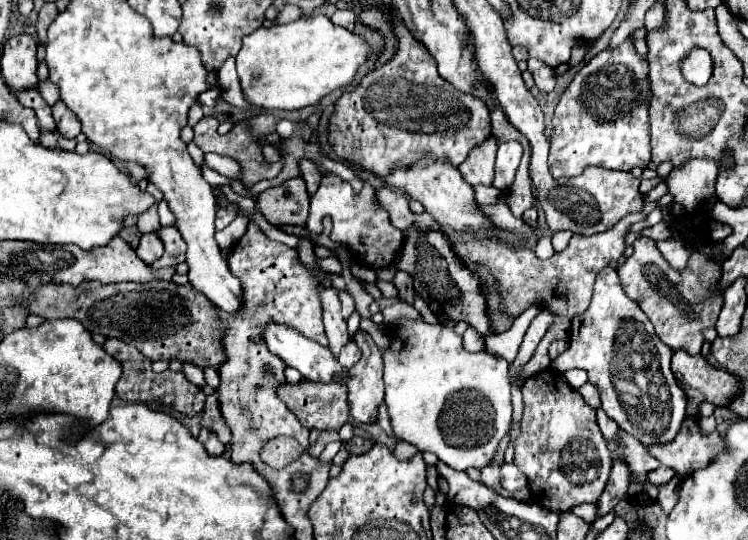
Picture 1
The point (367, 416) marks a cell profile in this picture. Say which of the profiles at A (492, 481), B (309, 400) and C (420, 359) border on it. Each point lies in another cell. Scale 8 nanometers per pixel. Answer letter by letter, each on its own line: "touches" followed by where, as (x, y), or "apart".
A: apart
B: touches (347, 399)
C: touches (383, 377)

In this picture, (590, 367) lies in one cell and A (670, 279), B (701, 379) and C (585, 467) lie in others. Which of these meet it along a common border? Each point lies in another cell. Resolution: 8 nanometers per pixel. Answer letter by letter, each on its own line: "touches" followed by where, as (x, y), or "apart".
A: touches (642, 311)
B: touches (678, 383)
C: touches (555, 369)

